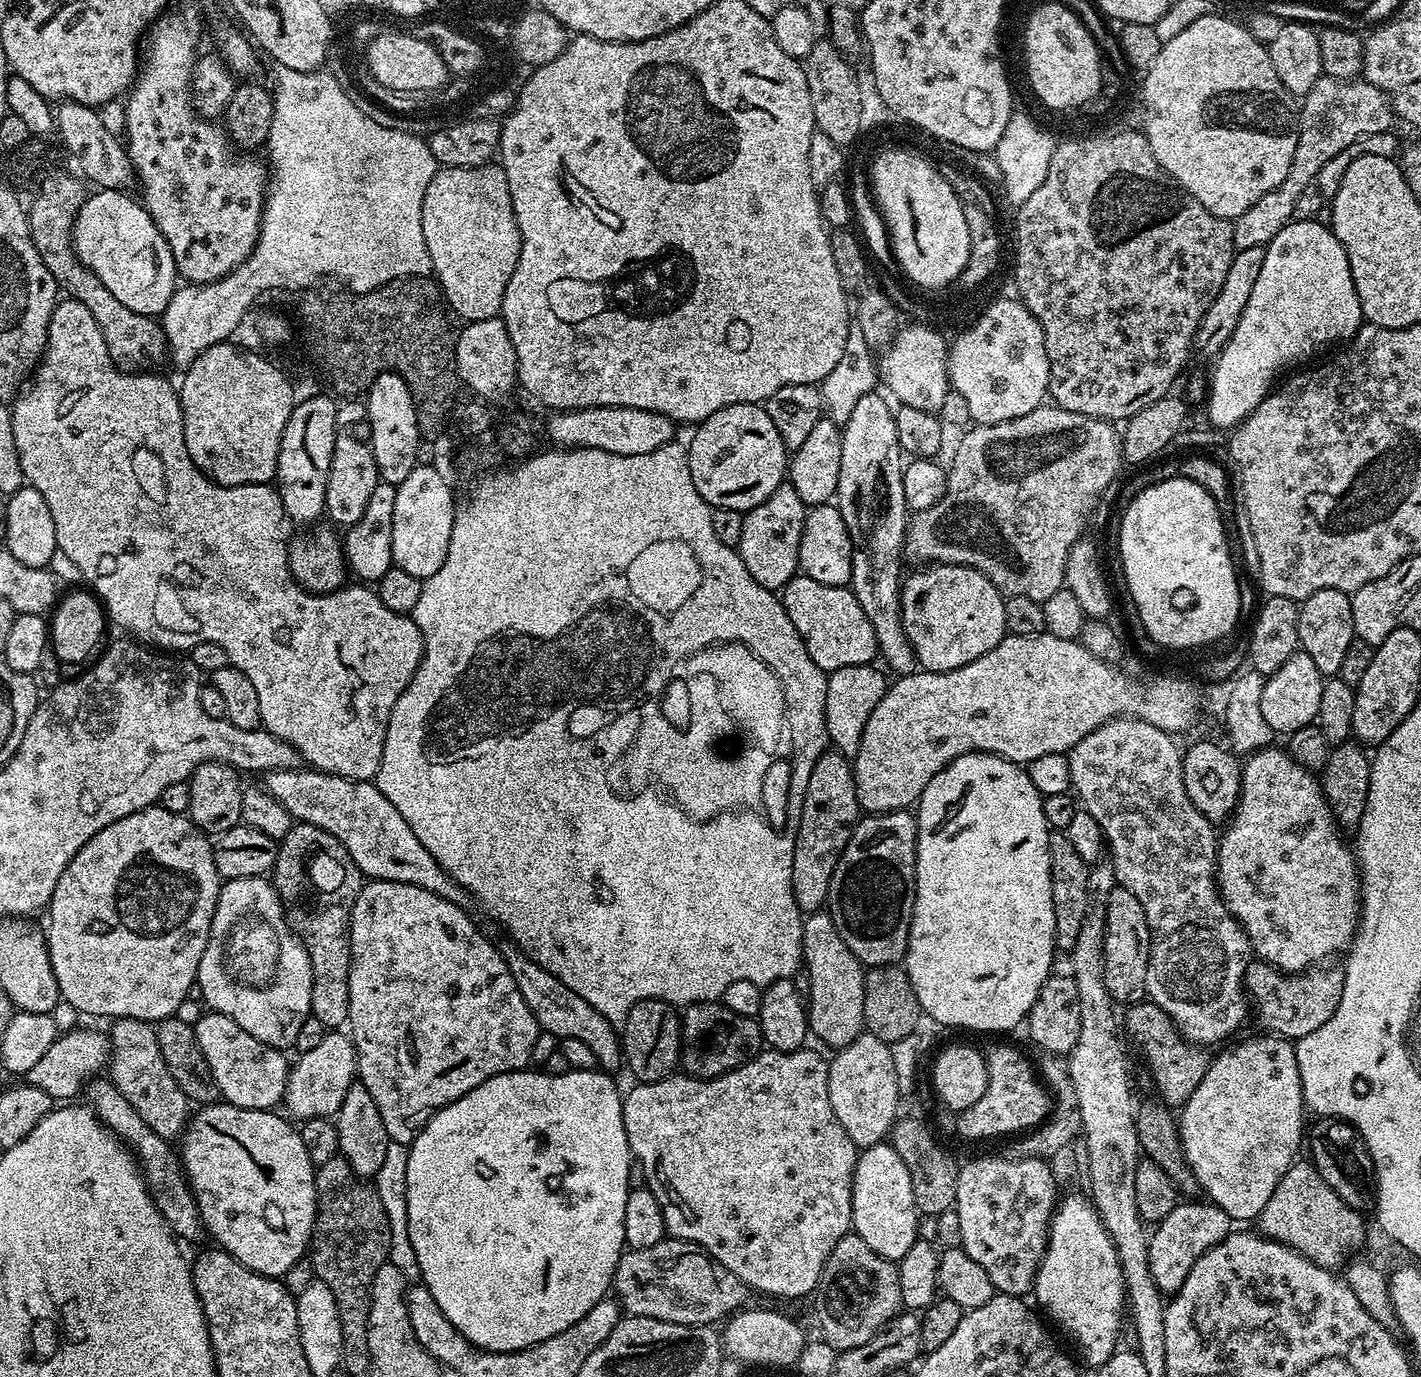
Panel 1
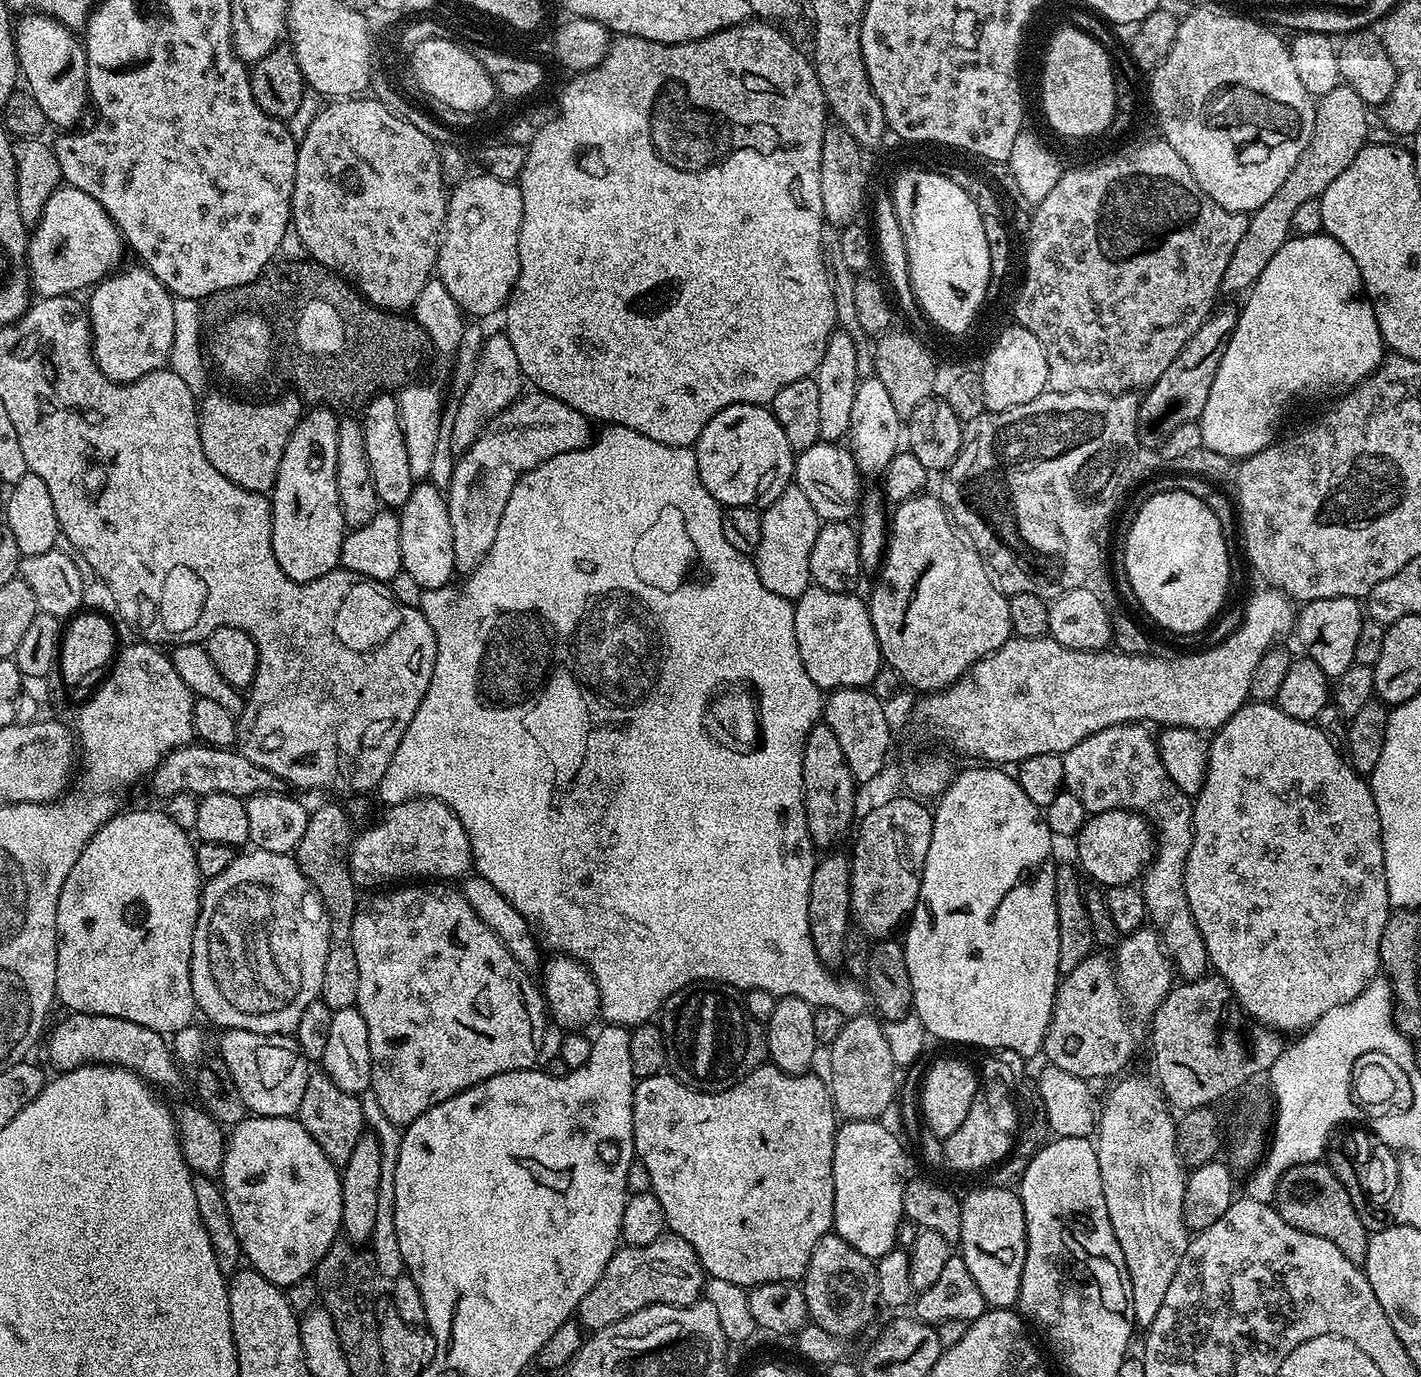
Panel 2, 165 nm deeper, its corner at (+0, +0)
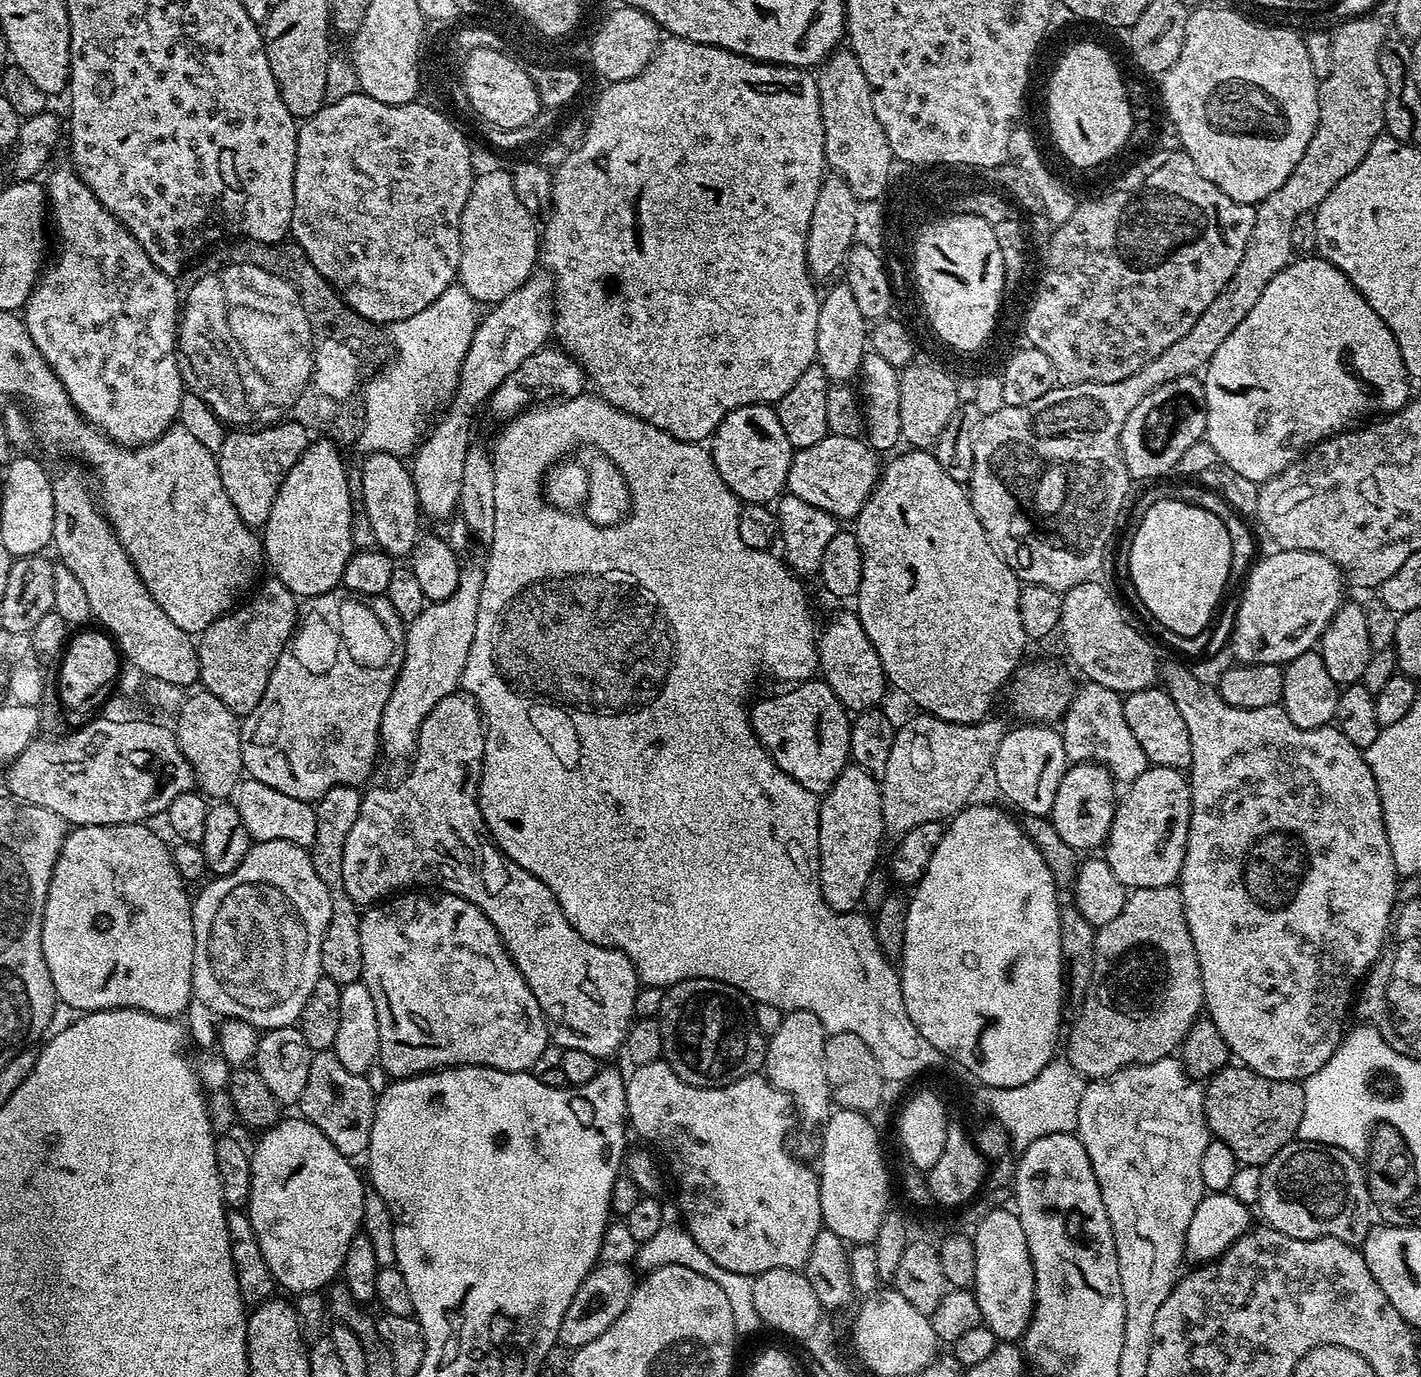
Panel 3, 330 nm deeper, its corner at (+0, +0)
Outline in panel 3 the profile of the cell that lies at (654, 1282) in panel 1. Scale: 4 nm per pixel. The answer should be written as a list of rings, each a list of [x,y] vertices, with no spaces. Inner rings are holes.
[[[601,1263],[593,1268],[582,1282],[582,1286],[578,1286],[578,1294],[570,1298],[570,1306],[566,1306],[559,1343],[565,1344],[568,1350],[575,1350],[586,1346],[586,1342],[594,1342],[602,1334],[606,1334],[606,1330],[619,1318],[622,1310],[626,1310],[637,1283],[637,1273],[628,1264]]]

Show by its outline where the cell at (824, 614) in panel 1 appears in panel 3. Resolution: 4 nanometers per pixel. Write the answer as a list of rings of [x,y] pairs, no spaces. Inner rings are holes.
[[[855,611],[840,612],[828,625],[818,632],[820,649],[819,671],[822,679],[834,690],[834,694],[844,703],[844,707],[853,713],[866,712],[881,702],[886,689],[884,667],[870,642],[866,638],[866,630],[862,630],[862,622],[856,617]]]

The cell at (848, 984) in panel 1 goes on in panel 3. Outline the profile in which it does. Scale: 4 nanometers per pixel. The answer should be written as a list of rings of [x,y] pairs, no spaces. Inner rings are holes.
[[[859,766],[844,768],[830,790],[823,793],[818,814],[820,889],[826,906],[841,914],[857,911],[867,878],[878,868],[876,859],[884,838],[883,794],[877,777]]]

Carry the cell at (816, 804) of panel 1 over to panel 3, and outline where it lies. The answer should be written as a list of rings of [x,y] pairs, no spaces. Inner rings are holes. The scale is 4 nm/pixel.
[[[822,678],[801,680],[789,688],[792,688],[789,692],[773,700],[760,700],[751,705],[752,729],[783,772],[793,776],[806,790],[823,794],[850,764],[850,712]]]

